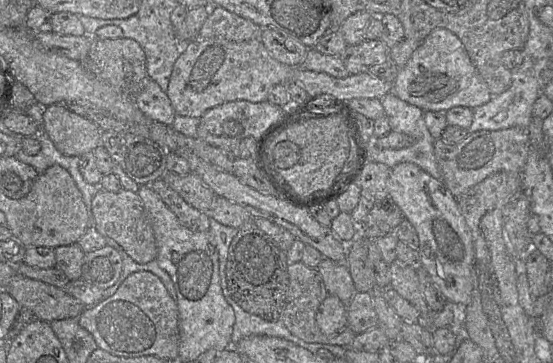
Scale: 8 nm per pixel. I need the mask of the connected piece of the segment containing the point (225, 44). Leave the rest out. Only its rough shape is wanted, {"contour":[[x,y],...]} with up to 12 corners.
{"contour":[[260,39],[185,44],[166,91],[177,115],[267,101],[295,70],[350,75],[309,48],[298,66]]}

